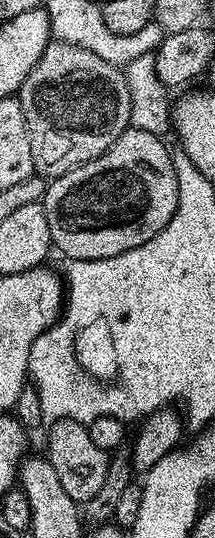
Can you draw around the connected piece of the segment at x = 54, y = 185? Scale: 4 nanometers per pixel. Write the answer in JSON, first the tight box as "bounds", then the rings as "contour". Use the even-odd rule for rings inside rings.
{"bounds":[43,127,179,261],"contour":[[[132,127],[103,155],[48,182],[43,202],[51,239],[74,261],[111,259],[159,235],[177,214],[179,183],[173,153],[160,136]]]}

